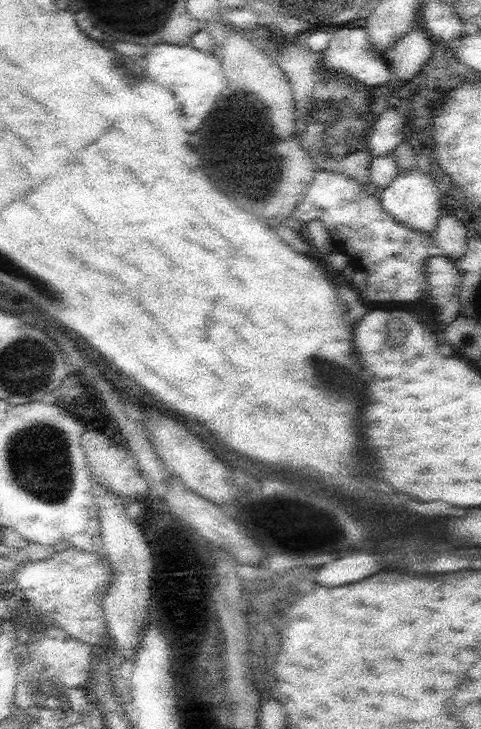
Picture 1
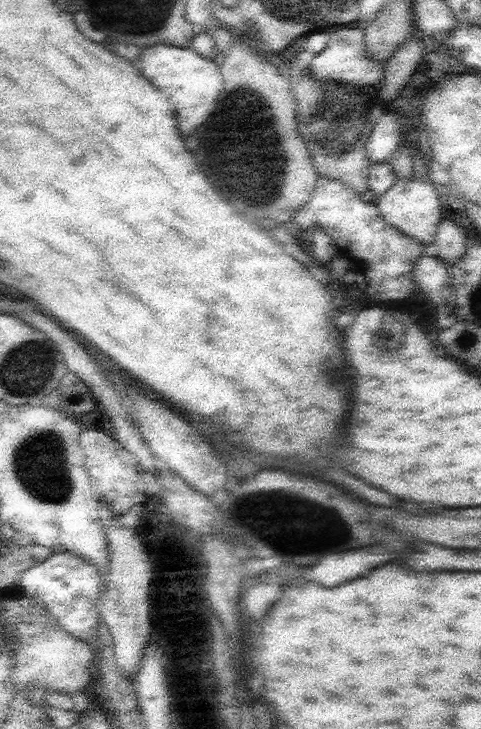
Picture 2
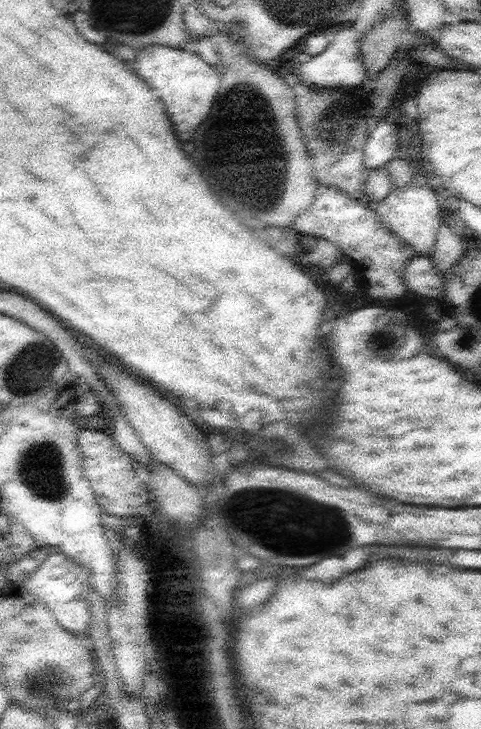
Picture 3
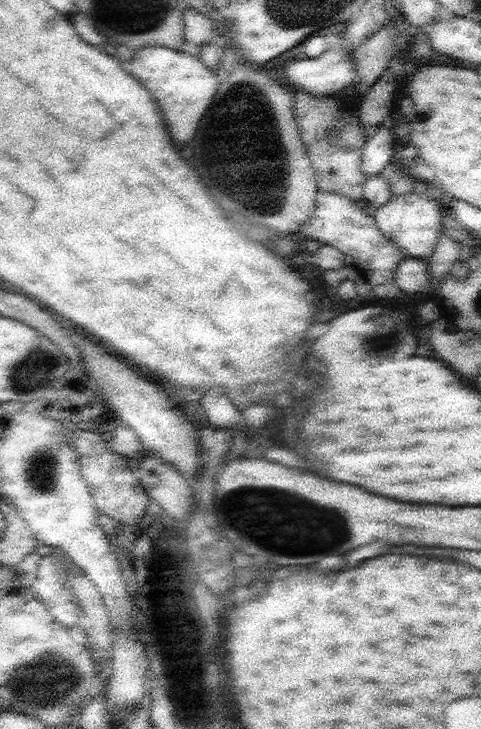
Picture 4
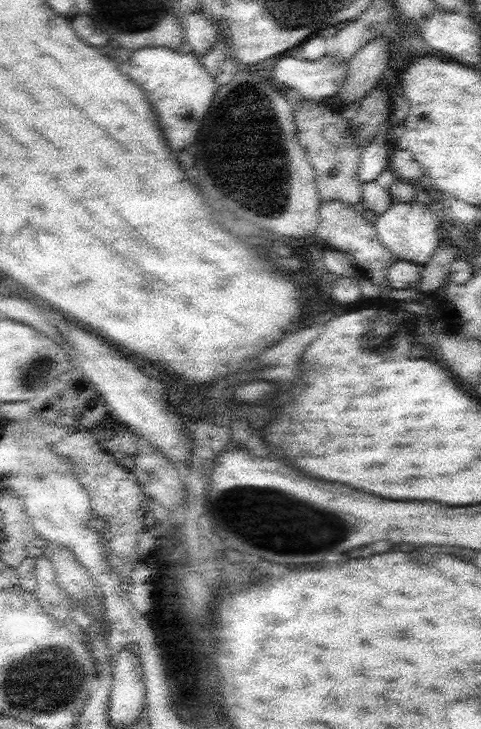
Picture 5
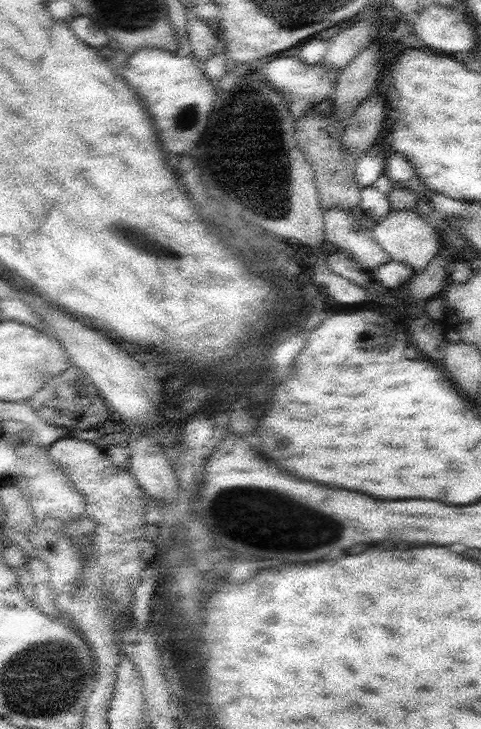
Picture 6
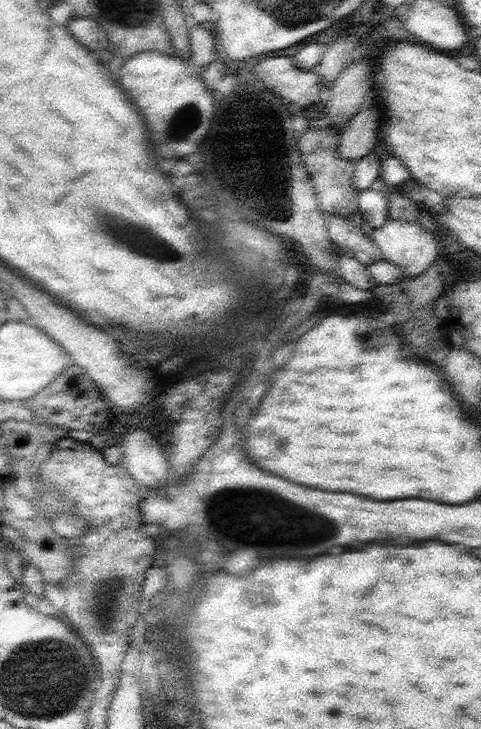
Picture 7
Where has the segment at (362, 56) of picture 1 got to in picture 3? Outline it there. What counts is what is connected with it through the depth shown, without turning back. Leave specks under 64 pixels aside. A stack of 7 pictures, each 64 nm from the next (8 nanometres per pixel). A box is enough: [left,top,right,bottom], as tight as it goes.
[297,28,371,88]

